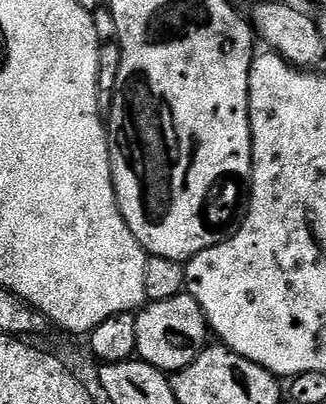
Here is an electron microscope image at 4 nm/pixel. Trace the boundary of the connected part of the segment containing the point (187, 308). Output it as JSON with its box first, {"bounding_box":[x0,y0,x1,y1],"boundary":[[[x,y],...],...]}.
{"bounding_box":[135,291,209,371],"boundary":[[[186,291],[178,293],[173,299],[150,302],[136,316],[135,322],[137,323],[138,356],[153,367],[164,371],[178,371],[189,363],[193,363],[193,359],[197,359],[199,352],[208,344],[209,326],[207,324],[207,316],[201,311],[197,299],[193,299],[191,294]]]}

